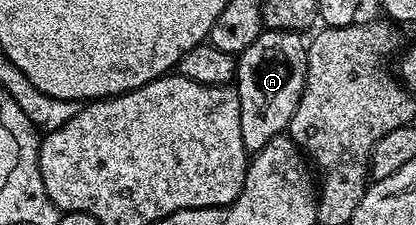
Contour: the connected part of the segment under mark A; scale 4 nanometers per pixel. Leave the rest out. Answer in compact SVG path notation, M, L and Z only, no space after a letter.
M263 29L262 35L236 58L236 89L240 100L240 136L247 152L257 152L277 134L286 134L296 112L296 104L304 92L308 72L307 43L303 35L293 30Z

